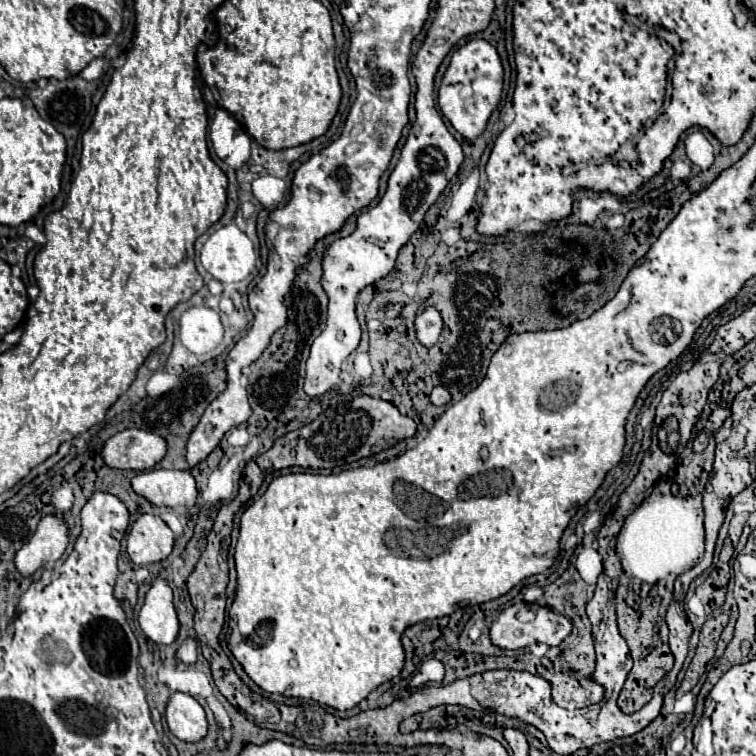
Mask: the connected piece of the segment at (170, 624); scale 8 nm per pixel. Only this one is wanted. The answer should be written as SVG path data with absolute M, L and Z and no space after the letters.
M156 578L140 610L140 626L156 644L172 644L178 638L180 622L172 604L172 590L166 580Z

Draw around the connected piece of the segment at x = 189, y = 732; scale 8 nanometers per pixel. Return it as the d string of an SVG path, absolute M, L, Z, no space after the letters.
M172 694L166 708L166 722L170 732L184 742L198 742L206 736L208 722L204 708L188 694Z

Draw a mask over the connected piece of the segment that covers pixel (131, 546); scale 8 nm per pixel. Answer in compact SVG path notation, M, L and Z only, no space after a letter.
M140 516L128 534L128 556L138 566L148 566L164 560L174 546L174 532L160 520L160 516Z

